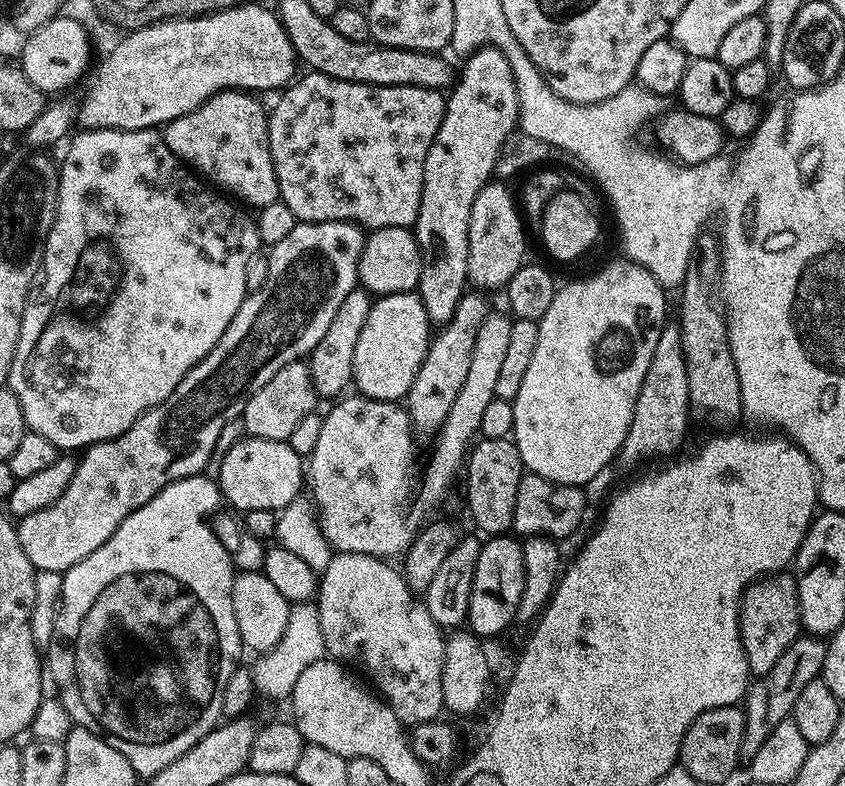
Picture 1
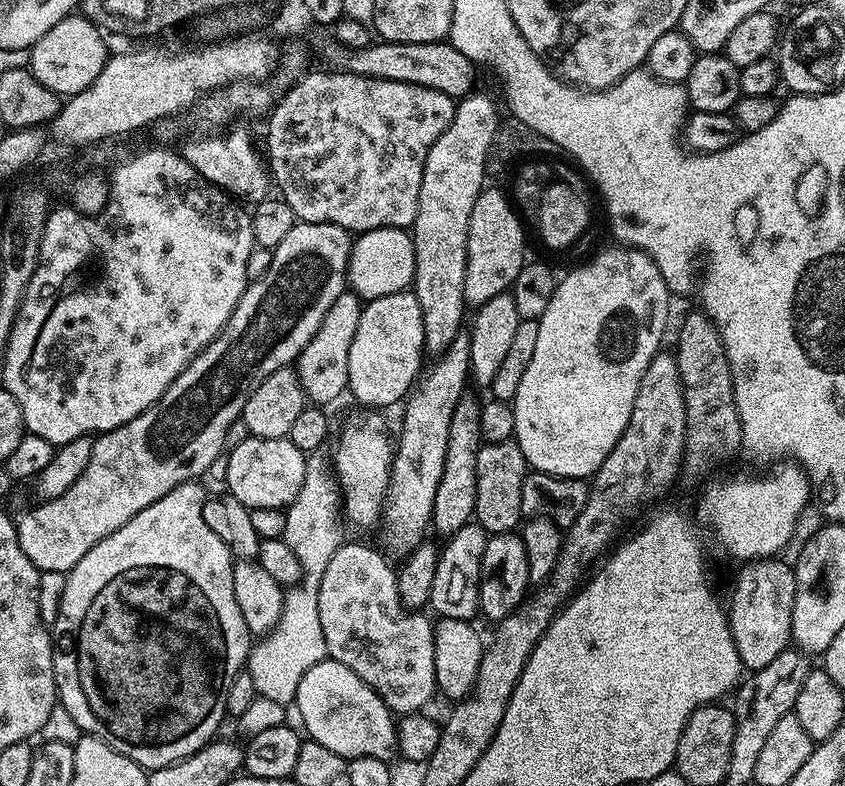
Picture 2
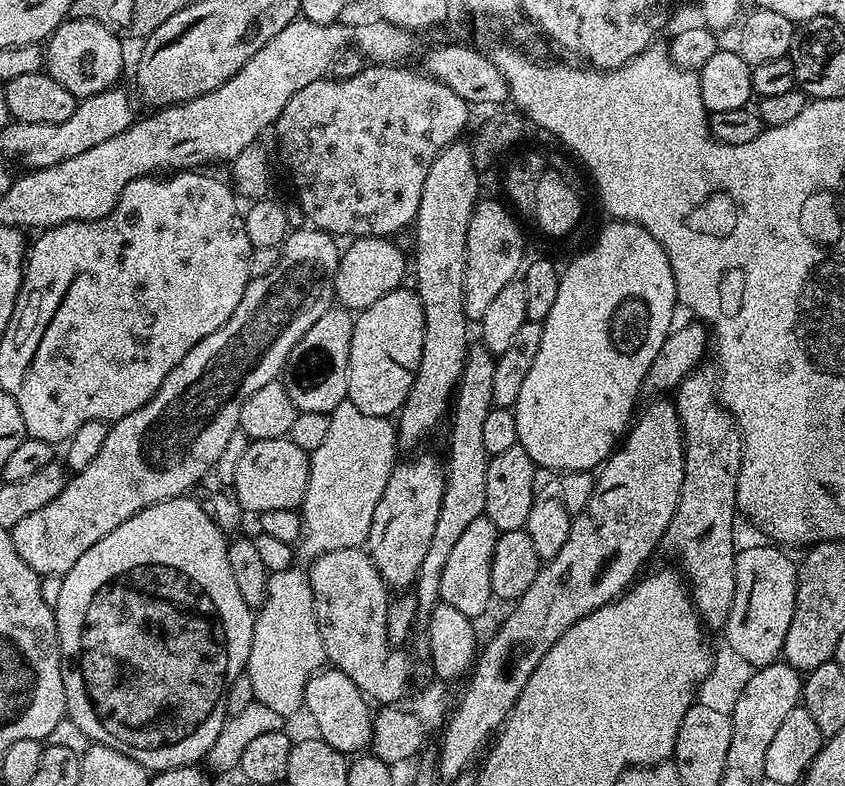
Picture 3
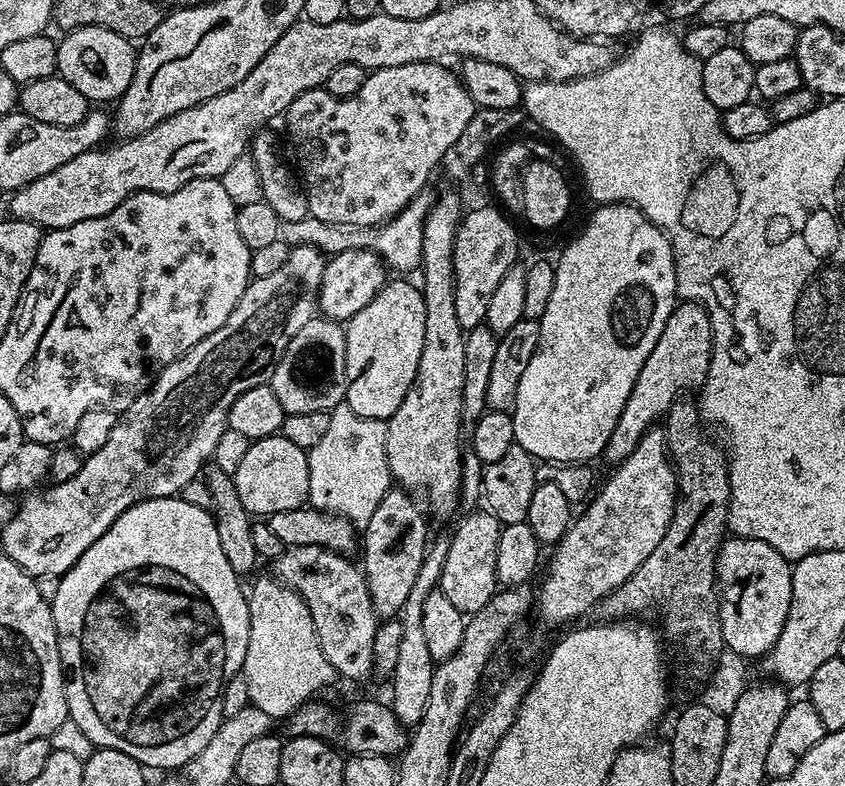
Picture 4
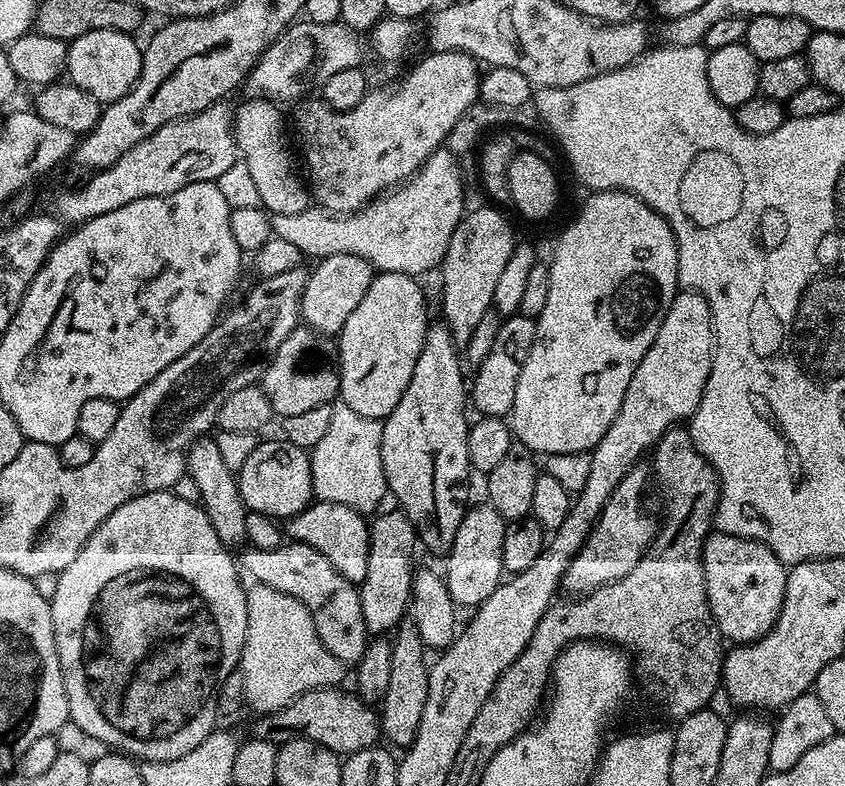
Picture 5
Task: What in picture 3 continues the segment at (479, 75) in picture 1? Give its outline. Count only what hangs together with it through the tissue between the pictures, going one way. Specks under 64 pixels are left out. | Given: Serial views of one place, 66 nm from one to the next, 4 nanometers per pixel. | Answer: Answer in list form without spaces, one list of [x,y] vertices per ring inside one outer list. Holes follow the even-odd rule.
[[[467,143],[447,144],[434,158],[430,170],[426,170],[426,182],[422,182],[422,194],[418,202],[418,214],[414,221],[416,228],[416,284],[414,291],[422,302],[424,315],[424,337],[422,338],[422,358],[418,362],[416,377],[410,394],[398,413],[398,440],[408,448],[424,440],[440,423],[445,423],[450,412],[450,401],[456,395],[456,383],[464,369],[464,359],[468,353],[470,321],[464,313],[464,274],[462,261],[466,254],[466,230],[470,226],[472,210],[478,203],[480,180],[474,162],[472,149]]]

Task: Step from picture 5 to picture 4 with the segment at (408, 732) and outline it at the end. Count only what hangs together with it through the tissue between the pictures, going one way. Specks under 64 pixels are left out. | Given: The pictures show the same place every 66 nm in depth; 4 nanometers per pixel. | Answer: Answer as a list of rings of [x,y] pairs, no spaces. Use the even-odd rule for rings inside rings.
[[[440,536],[431,541],[428,551],[424,553],[424,561],[418,570],[418,578],[414,581],[414,587],[410,589],[410,595],[406,597],[406,606],[402,606],[399,619],[402,622],[402,643],[398,649],[398,663],[390,677],[392,683],[392,700],[390,707],[392,712],[405,726],[415,726],[426,714],[426,702],[430,702],[430,682],[434,682],[434,670],[436,664],[433,661],[426,643],[424,628],[422,627],[422,609],[426,598],[437,591],[442,574],[442,566],[446,562],[446,550],[449,537]]]

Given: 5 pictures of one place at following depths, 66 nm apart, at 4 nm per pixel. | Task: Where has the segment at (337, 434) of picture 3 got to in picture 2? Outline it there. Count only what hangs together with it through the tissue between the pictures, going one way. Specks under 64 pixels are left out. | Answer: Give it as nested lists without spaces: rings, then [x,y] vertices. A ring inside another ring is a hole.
[[[307,464],[302,489],[298,498],[285,511],[285,532],[282,539],[297,555],[302,573],[308,576],[308,568],[312,568],[312,576],[316,576],[316,587],[321,586],[322,576],[326,572],[327,563],[344,542],[342,530],[336,520],[336,490],[326,472],[318,464]]]

